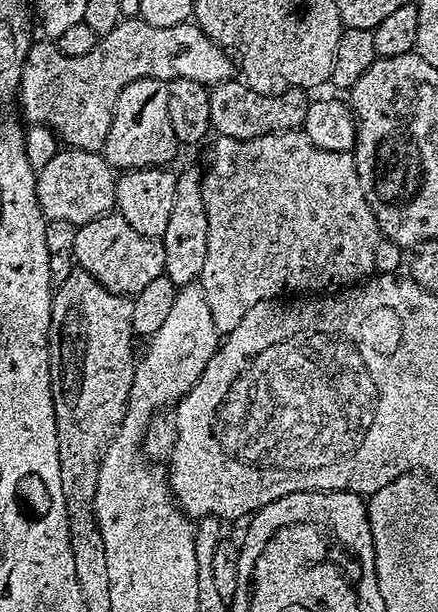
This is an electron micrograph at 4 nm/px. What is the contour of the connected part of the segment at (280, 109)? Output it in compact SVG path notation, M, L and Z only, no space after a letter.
M229 81L213 86L210 91L212 131L225 139L253 139L303 128L310 102L307 90L284 89L281 95L268 94L272 93L250 89L243 81Z

